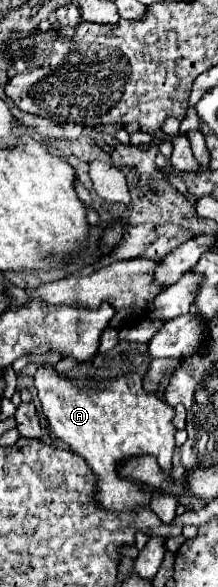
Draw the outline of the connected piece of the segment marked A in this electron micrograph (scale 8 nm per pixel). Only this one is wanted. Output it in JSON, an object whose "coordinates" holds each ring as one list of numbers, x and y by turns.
{"coordinates":[[39,367,35,373,35,387,39,391,39,401,43,413,49,419,51,429,59,439,63,439,73,453,81,455,89,469,93,471,97,485,91,499,109,513,133,513,149,505,159,497,157,489,135,483,133,479,121,477,123,461,153,455,161,471,169,477,173,467,175,451,175,427,171,423,175,411,171,405,161,401,153,393,145,393,141,387,141,377,129,373,113,379,103,391,85,391,73,387,67,379,59,377,53,367]]}

